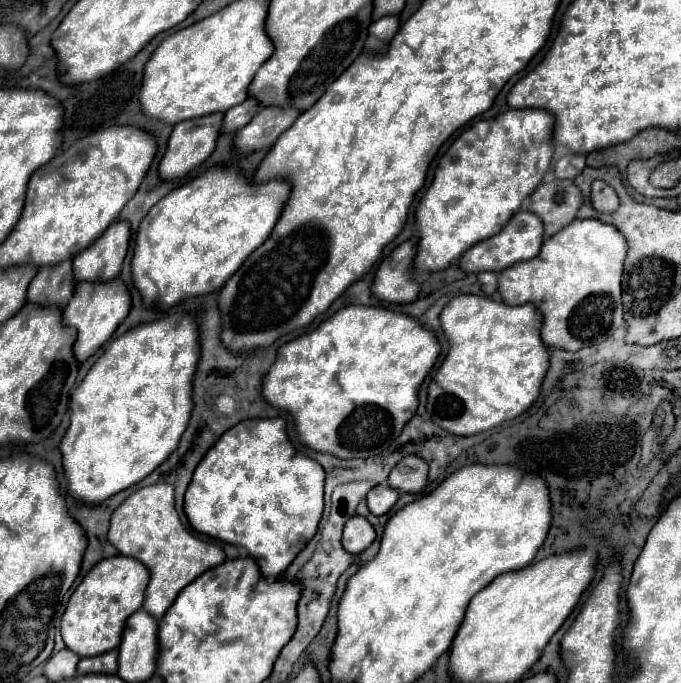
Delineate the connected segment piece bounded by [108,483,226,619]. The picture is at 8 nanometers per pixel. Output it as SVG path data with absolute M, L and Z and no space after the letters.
M168 483L150 485L132 493L110 519L108 531L110 543L118 549L118 553L126 557L134 557L142 561L150 571L150 583L146 589L144 611L154 619L162 619L170 605L176 601L178 593L198 579L204 571L226 561L226 555L220 545L202 541L190 535L178 519L174 509L174 487Z

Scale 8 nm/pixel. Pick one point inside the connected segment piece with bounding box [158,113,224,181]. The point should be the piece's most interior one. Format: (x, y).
(190, 144)

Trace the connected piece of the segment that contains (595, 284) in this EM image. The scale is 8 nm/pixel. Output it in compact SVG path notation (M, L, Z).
M574 219L568 227L544 241L540 253L530 259L504 269L498 277L498 293L506 305L526 305L532 303L542 315L540 335L544 345L558 347L564 351L578 351L582 347L592 347L608 339L622 323L622 301L620 301L620 279L622 265L626 257L626 239L612 225L598 219Z

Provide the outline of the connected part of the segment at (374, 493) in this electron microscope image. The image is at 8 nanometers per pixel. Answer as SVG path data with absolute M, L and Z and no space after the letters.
M376 485L368 491L368 509L374 515L384 515L396 503L398 491L388 485Z

